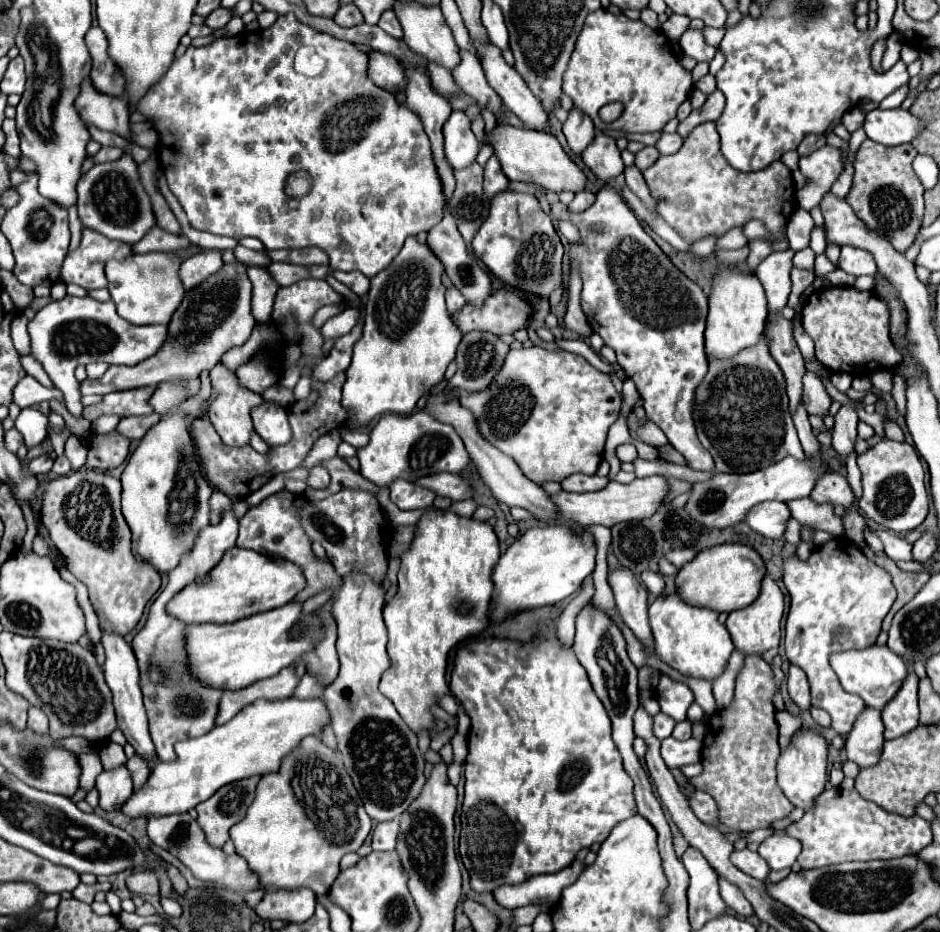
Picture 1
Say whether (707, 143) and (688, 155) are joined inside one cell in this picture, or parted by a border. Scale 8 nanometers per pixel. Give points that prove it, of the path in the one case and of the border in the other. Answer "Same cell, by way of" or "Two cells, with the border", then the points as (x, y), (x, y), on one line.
Same cell, by way of (696, 146)

